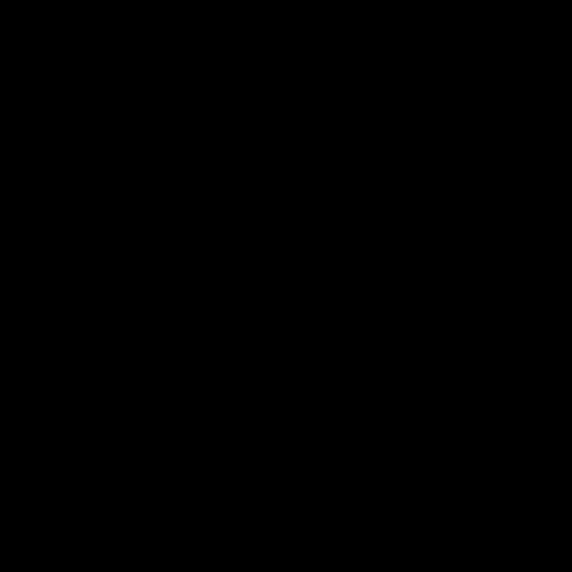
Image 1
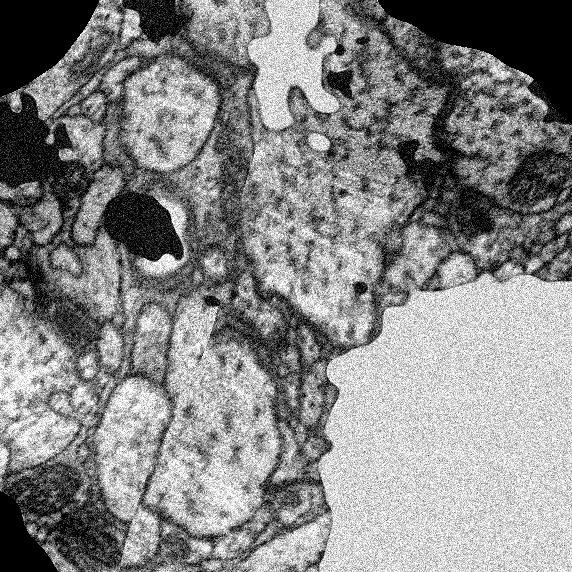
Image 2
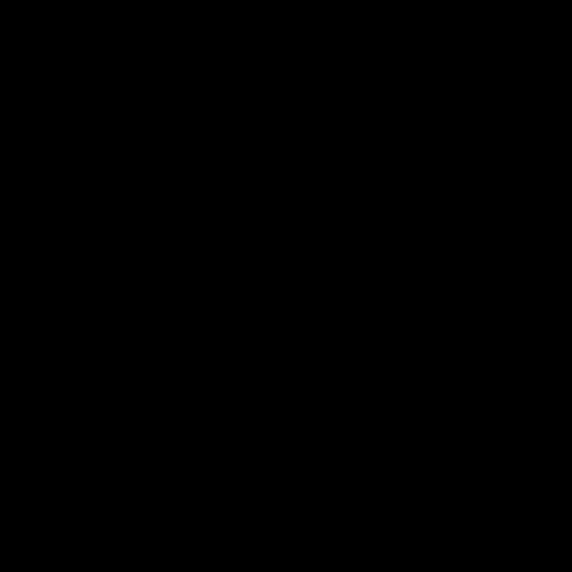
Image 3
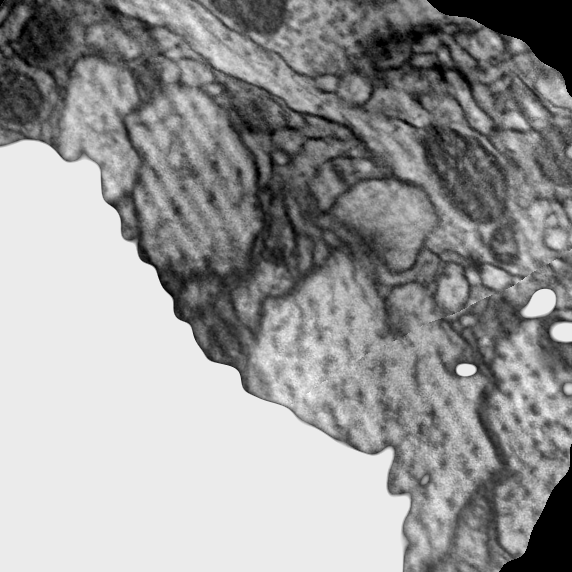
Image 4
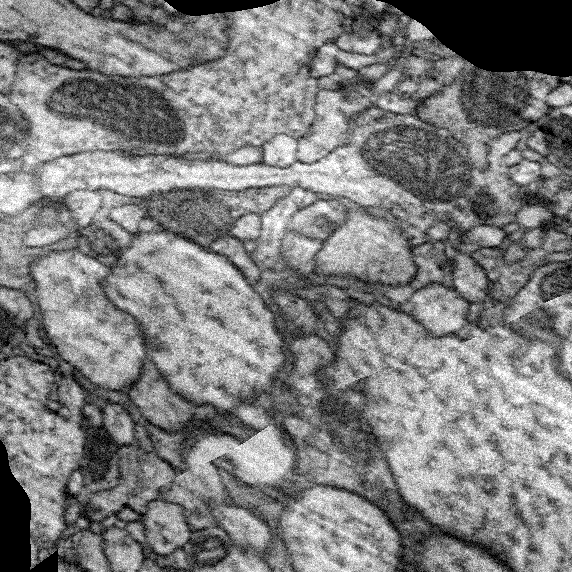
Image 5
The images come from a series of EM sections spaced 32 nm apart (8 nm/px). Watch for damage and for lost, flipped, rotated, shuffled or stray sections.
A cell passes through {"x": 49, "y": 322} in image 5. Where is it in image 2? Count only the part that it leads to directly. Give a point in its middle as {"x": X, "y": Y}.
{"x": 133, "y": 423}

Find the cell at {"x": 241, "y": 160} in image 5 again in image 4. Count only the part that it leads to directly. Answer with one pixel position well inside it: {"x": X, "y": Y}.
{"x": 330, "y": 82}

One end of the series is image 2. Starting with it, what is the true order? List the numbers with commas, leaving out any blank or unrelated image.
2, 4, 5

